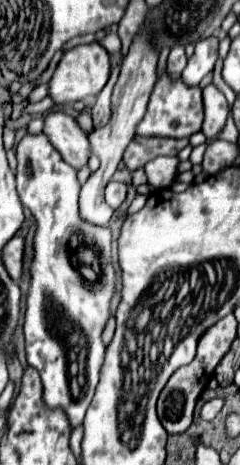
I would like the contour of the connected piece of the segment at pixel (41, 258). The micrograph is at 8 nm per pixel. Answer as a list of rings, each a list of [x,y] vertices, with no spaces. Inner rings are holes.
[[[26,133],[16,145],[16,189],[24,207],[32,211],[36,217],[36,237],[34,237],[34,263],[32,263],[32,283],[26,297],[26,319],[24,319],[24,335],[26,335],[26,355],[28,363],[40,373],[42,379],[42,399],[48,409],[62,409],[68,417],[72,429],[82,425],[84,413],[92,401],[94,389],[98,385],[98,371],[104,357],[104,343],[100,339],[104,323],[110,315],[110,297],[114,293],[114,269],[112,269],[112,233],[106,227],[86,225],[78,217],[78,193],[80,183],[76,179],[76,169],[70,167],[62,155],[54,149],[50,139],[44,133]],[[78,233],[82,237],[82,245],[92,245],[102,253],[101,271],[98,281],[82,278],[78,269],[70,260],[70,237]],[[72,359],[76,359],[76,369],[70,369]]]

